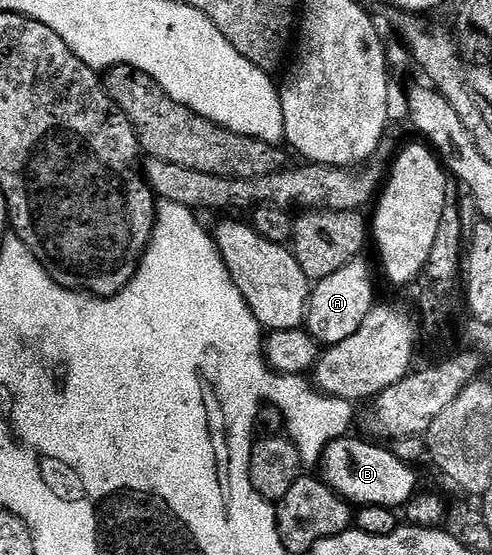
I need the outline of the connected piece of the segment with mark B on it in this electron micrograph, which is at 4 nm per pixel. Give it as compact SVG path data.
M351 439L329 442L329 446L323 451L321 479L344 500L355 506L368 504L396 510L406 506L417 492L414 472L416 469L395 456L390 447L378 448L375 444Z

